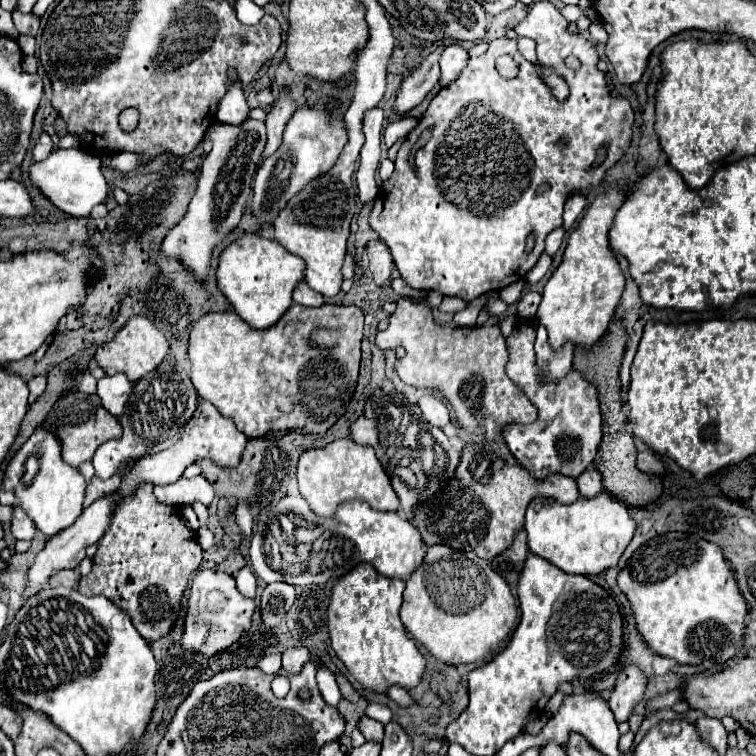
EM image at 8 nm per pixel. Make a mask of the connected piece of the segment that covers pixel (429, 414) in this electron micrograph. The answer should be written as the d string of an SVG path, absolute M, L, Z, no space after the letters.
M422 396L418 400L418 406L422 410L422 418L428 420L432 426L442 428L444 424L450 422L450 412L448 412L446 404L440 398L436 398L436 396Z

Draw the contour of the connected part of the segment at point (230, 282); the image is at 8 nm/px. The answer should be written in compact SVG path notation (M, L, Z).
M244 234L236 242L228 244L220 254L216 270L216 284L220 292L234 306L238 316L252 328L264 330L274 326L282 314L290 308L292 292L304 278L304 260L290 254L276 240L262 238L258 234Z

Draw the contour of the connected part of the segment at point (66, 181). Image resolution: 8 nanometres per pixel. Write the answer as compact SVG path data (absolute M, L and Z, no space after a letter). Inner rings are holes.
M80 148L54 150L46 160L34 162L30 166L30 180L34 188L42 192L42 196L46 196L58 210L68 216L86 218L96 204L106 200L106 180L100 172L100 158Z

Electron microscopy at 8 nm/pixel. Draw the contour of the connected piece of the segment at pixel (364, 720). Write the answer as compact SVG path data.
M362 716L362 718L358 720L358 730L362 732L362 736L364 736L366 740L376 740L376 742L380 742L380 740L384 738L384 726L382 726L380 722L368 718L368 716Z

